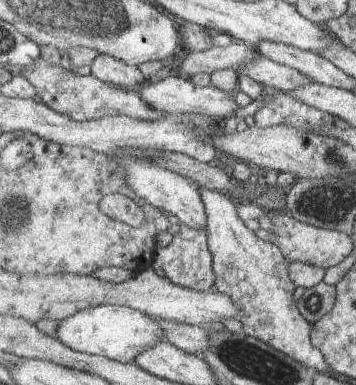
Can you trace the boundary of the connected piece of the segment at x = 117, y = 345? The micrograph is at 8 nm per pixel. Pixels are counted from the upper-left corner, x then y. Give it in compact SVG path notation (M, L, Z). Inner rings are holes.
M103 304L83 309L67 319L60 320L57 329L57 338L75 351L107 356L121 363L135 363L135 358L139 357L140 353L157 347L157 343L161 343L165 337L164 328L157 318L132 306L118 304Z

